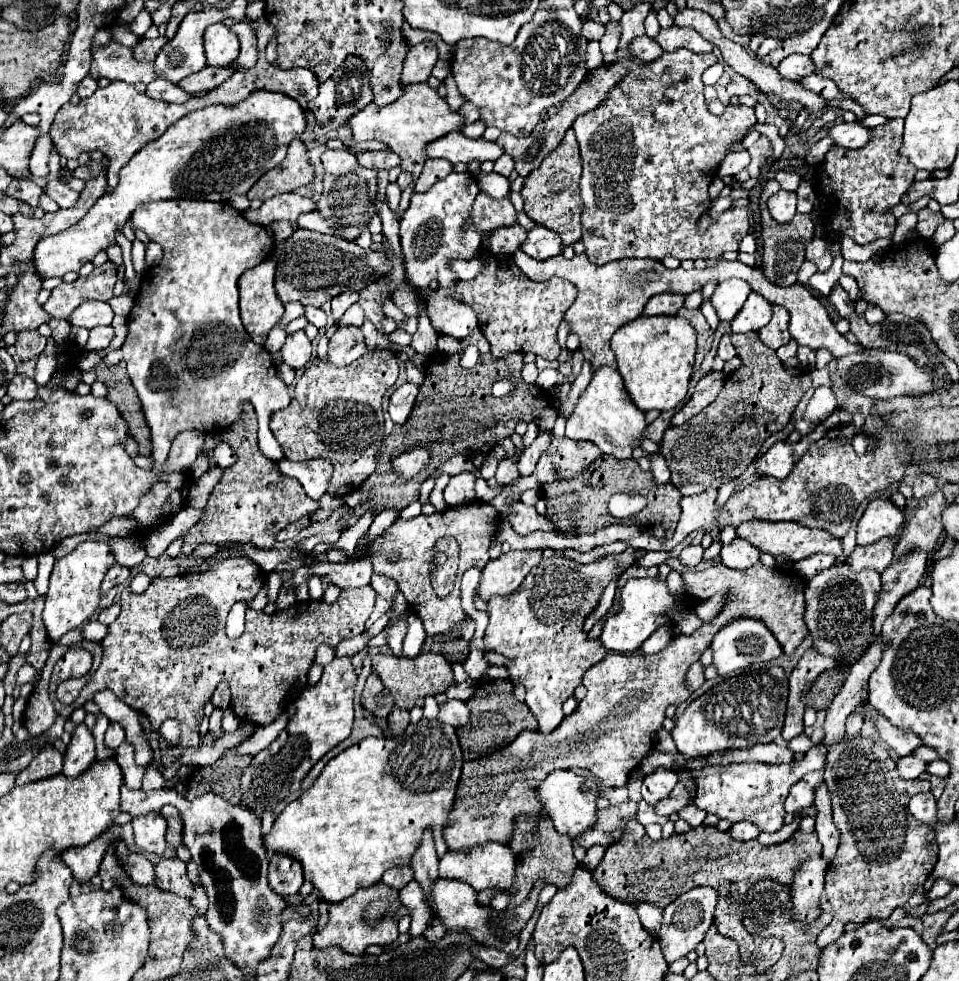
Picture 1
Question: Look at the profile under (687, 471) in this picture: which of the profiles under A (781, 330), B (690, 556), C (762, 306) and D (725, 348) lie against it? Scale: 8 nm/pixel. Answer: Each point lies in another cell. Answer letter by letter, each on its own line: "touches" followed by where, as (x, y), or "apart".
A: touches (764, 343)
B: apart
C: touches (744, 332)
D: touches (733, 345)

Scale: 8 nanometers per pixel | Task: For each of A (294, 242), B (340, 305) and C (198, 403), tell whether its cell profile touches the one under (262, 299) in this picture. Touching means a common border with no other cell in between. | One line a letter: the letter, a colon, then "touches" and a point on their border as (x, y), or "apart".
A: touches (273, 282)
B: apart
C: touches (238, 303)

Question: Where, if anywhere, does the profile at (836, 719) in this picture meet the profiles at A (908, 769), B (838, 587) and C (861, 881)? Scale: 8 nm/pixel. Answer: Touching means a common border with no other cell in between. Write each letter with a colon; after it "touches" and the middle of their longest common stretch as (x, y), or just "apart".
A: apart
B: touches (863, 654)
C: touches (837, 740)

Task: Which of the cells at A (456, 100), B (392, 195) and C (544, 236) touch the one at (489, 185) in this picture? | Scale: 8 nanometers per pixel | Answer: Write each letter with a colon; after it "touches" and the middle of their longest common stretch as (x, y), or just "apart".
A: apart
B: apart
C: apart

